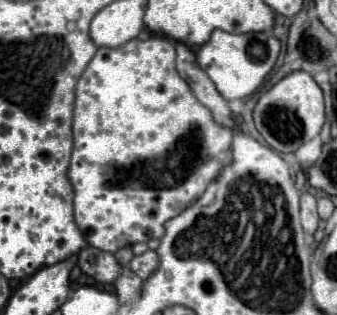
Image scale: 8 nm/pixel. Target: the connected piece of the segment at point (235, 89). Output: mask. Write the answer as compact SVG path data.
M213 30L209 42L201 44L195 52L197 66L213 80L219 94L225 100L239 100L253 94L263 78L271 72L277 62L281 44L271 32L251 32L251 34L231 34L225 30Z

